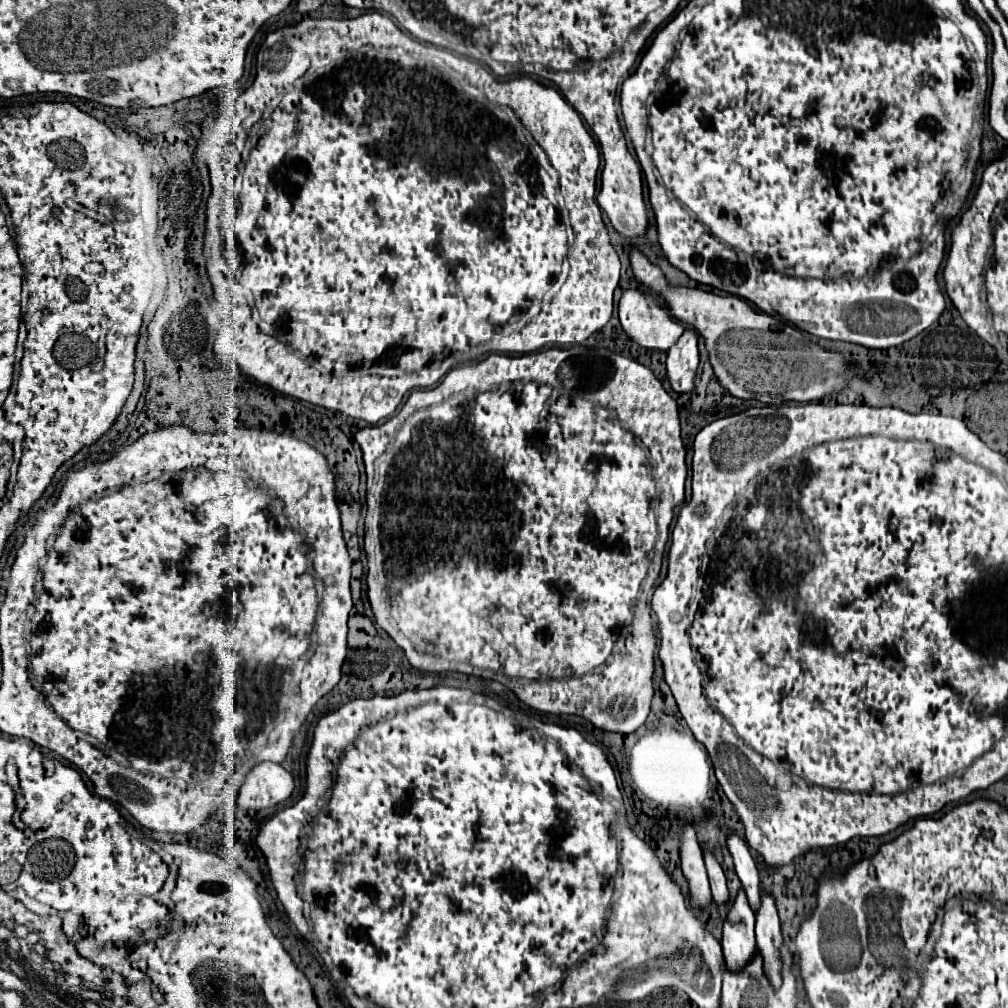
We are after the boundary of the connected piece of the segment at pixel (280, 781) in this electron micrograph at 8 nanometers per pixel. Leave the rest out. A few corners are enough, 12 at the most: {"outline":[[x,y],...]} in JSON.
{"outline":[[261,762],[245,778],[239,808],[265,810],[287,800],[293,774]]}

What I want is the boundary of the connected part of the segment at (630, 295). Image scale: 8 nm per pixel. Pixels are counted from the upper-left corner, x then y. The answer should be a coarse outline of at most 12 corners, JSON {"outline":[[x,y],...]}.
{"outline":[[625,290],[619,322],[647,350],[667,352],[683,324],[649,290]]}

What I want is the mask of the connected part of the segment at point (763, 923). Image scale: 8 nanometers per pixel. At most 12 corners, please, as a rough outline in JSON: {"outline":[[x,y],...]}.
{"outline":[[763,892],[757,948],[765,976],[781,986],[781,930],[773,898]]}

